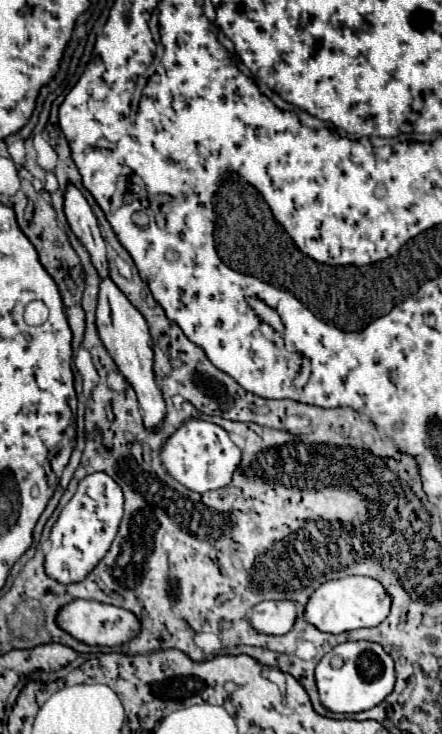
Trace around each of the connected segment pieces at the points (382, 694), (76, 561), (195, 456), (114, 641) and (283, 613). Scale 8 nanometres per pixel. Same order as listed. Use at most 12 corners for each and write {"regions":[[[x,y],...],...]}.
{"regions":[[[347,641],[317,665],[333,713],[379,705],[395,685],[391,655]],[[103,471],[79,481],[49,535],[45,573],[83,581],[123,519]],[[191,417],[161,447],[175,481],[205,493],[231,483],[241,451]],[[75,599],[57,615],[87,645],[123,645],[141,621],[131,611]],[[261,601],[249,621],[261,633],[285,635],[299,617],[297,603]]]}

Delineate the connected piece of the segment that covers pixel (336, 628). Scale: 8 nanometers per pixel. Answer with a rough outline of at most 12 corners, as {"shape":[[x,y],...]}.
{"shape":[[373,577],[323,583],[305,619],[325,633],[375,627],[389,593]]}

